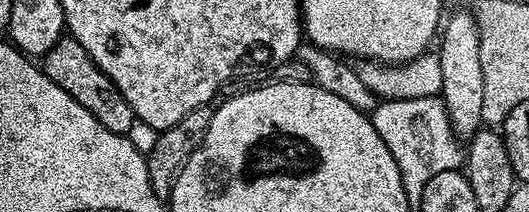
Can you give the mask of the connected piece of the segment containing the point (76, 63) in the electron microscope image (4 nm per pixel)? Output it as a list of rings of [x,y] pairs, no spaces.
[[[71,35],[61,37],[60,41],[54,43],[54,47],[50,47],[50,51],[44,54],[42,68],[51,81],[58,83],[58,87],[62,87],[66,95],[70,95],[70,99],[78,99],[78,103],[82,103],[82,107],[86,107],[86,111],[90,111],[90,115],[94,115],[94,119],[102,123],[102,127],[115,133],[131,134],[132,125],[137,124],[137,119],[130,103],[122,99],[122,91],[114,87],[112,80],[100,70],[98,63],[94,63],[94,59],[86,55],[86,47],[82,47],[82,43],[75,41]]]

